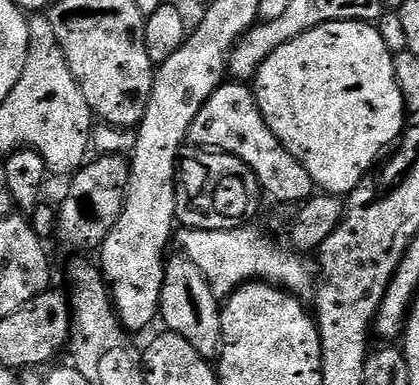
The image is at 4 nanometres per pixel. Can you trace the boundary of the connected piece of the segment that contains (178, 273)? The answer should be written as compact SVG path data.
M185 255L171 256L166 262L166 274L162 284L162 298L158 304L160 321L169 332L180 335L200 351L207 359L217 358L222 352L222 310L220 298L210 286L210 278Z

